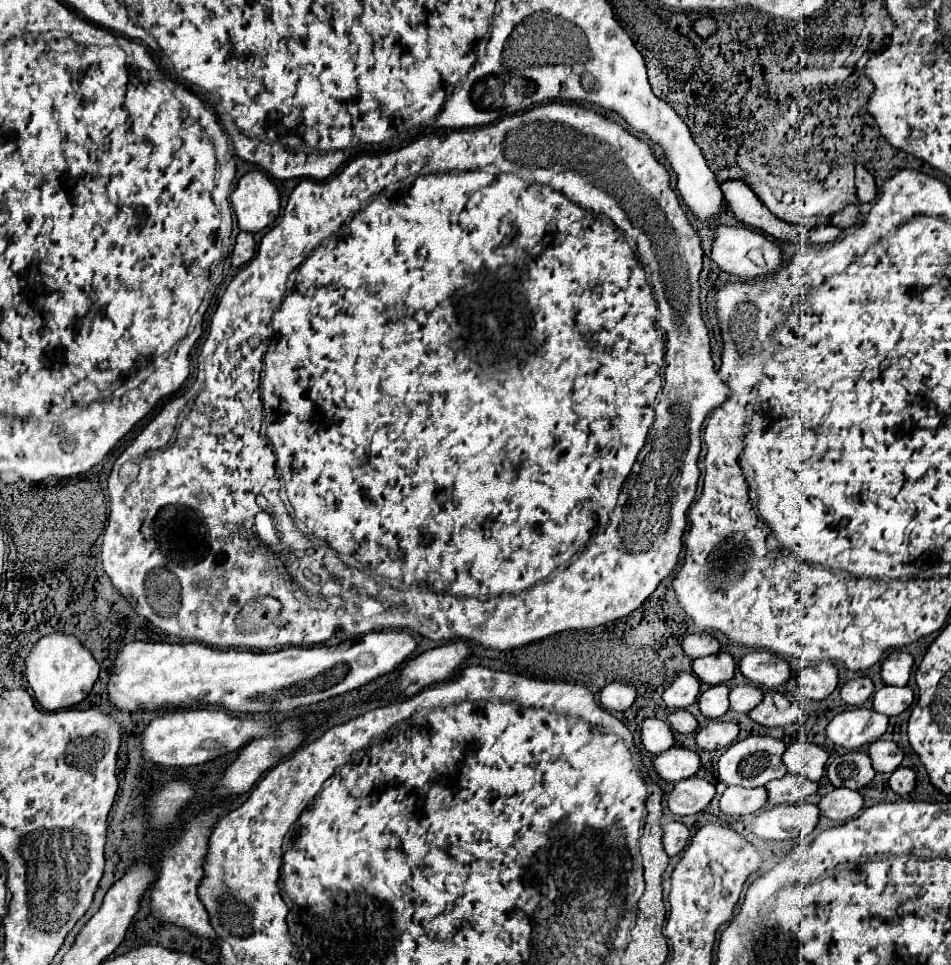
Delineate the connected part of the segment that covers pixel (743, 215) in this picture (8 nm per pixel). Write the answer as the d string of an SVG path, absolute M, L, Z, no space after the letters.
M725 180L719 186L723 190L727 208L743 224L759 228L759 230L763 230L765 234L769 234L769 236L773 236L777 240L785 240L785 228L799 228L799 230L803 230L801 226L795 226L791 222L783 222L783 220L775 218L761 204L761 200L755 196L755 192L743 180Z

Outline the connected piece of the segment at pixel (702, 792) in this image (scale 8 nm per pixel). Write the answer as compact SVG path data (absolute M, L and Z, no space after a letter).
M691 776L679 780L673 786L667 798L667 806L675 816L689 816L701 812L711 802L713 796L715 796L715 786L711 782Z

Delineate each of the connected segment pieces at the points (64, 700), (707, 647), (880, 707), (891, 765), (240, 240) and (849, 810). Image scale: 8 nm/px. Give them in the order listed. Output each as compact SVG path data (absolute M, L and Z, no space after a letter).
M53 632L39 638L37 644L33 644L25 660L25 674L37 702L45 710L55 712L79 704L91 692L93 684L99 678L99 664L75 636Z
M699 632L699 634L689 634L683 638L683 652L689 656L689 658L701 658L701 656L709 656L709 654L715 654L719 652L719 642L717 638L713 638L711 634L707 632Z
M883 686L873 694L873 710L885 716L897 716L913 704L909 686Z
M875 740L869 744L867 754L871 756L873 768L877 772L895 772L903 760L903 752L897 748L895 742L887 742L887 740Z
M239 232L237 240L235 240L233 254L231 254L233 266L243 266L243 264L247 264L253 256L255 256L255 240L253 240L253 234L249 234L249 232Z
M835 788L827 796L821 798L819 810L823 816L837 820L837 822L849 822L863 810L863 796L859 792L851 792L847 788Z

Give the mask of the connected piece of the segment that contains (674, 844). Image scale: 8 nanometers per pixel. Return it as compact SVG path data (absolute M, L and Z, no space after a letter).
M667 822L663 826L663 848L665 848L665 852L669 856L679 854L687 846L689 836L691 836L691 832L689 832L689 828L685 824L681 824L681 822Z

